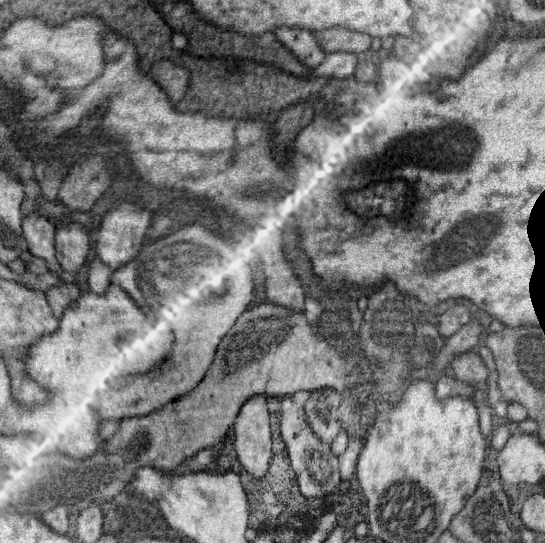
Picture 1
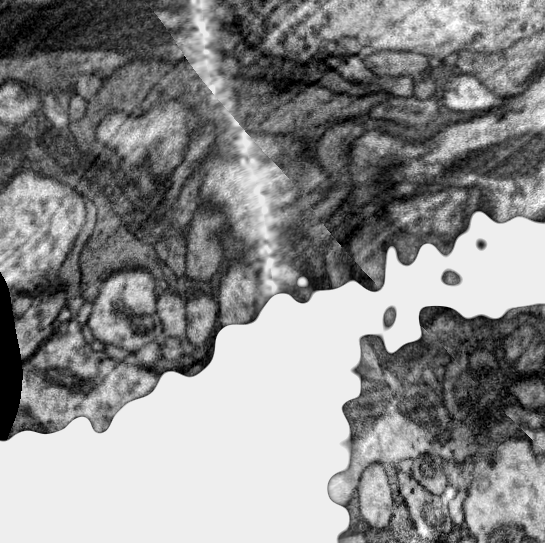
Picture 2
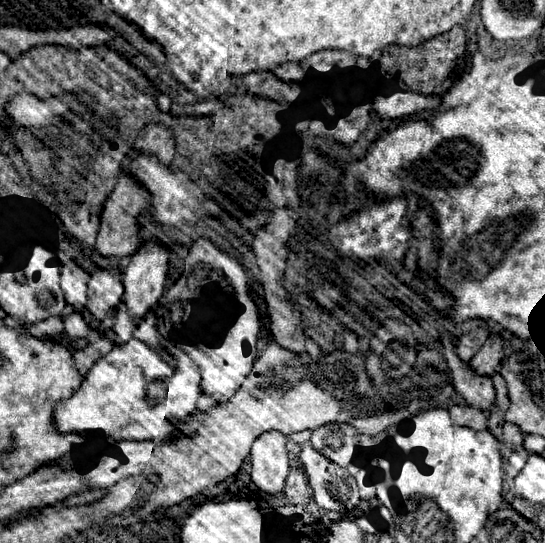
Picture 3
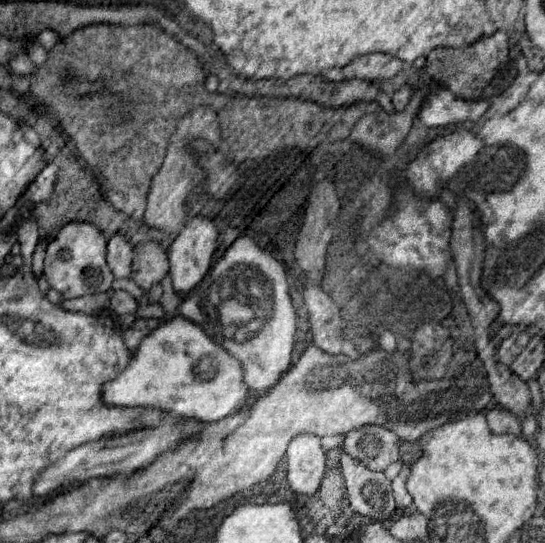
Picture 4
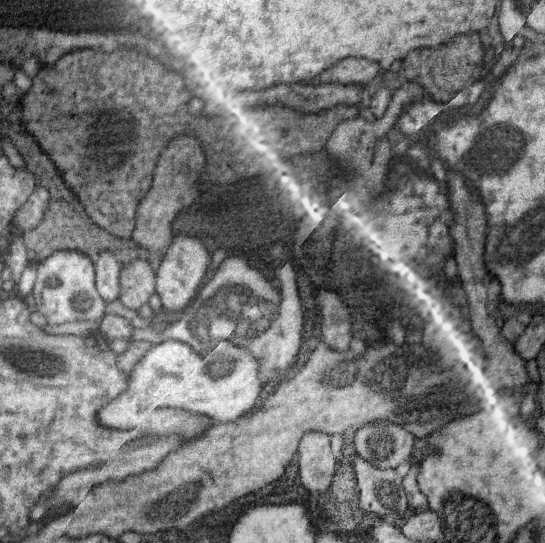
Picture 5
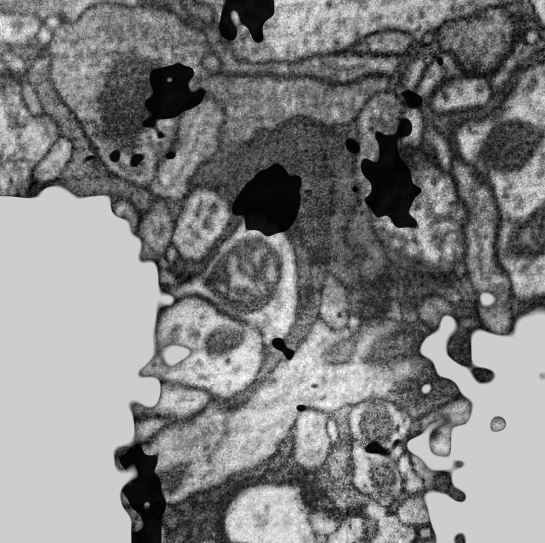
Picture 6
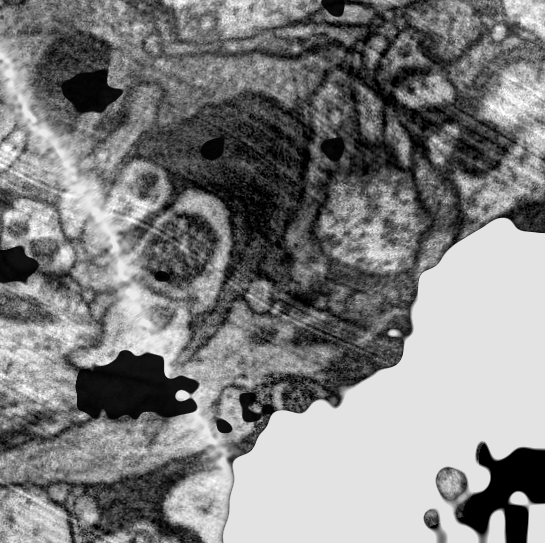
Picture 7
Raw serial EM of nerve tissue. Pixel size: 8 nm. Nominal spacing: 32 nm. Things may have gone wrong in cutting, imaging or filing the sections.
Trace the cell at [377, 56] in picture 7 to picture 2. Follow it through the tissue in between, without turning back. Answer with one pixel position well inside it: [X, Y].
[424, 90]

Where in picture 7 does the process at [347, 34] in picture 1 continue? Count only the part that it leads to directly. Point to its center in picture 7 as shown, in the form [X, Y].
[354, 14]

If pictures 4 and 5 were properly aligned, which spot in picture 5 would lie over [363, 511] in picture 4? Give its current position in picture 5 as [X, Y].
[375, 509]

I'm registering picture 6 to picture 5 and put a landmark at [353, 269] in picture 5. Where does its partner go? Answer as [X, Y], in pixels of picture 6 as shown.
[352, 249]

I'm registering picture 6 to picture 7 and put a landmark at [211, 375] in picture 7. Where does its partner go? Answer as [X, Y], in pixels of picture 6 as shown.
[290, 395]

